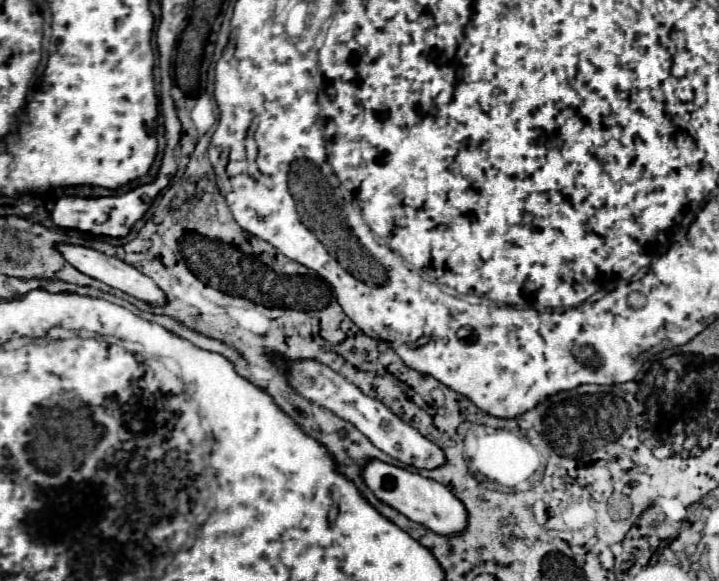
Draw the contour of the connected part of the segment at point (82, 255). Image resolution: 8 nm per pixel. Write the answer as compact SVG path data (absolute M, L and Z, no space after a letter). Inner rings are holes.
M59 246L59 250L61 250L61 254L65 256L65 260L67 260L69 264L73 264L79 272L83 272L83 274L95 278L95 280L101 280L101 282L105 282L105 284L111 286L111 288L117 288L117 290L121 290L121 292L125 292L125 294L129 294L129 296L135 296L135 298L147 302L149 306L163 308L163 306L169 304L167 294L165 294L149 276L145 276L145 274L139 272L137 268L133 268L133 266L129 266L129 264L117 260L117 258L111 258L111 256L103 254L103 252L97 252L97 250L93 250L93 248L85 248L85 246Z

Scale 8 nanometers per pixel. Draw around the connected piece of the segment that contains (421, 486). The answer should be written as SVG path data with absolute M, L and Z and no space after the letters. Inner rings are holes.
M371 458L363 464L361 478L381 502L385 502L387 506L399 510L409 520L419 522L437 534L459 534L467 524L467 512L463 504L451 494L451 490L435 480L419 476L417 472L409 472L407 468Z

